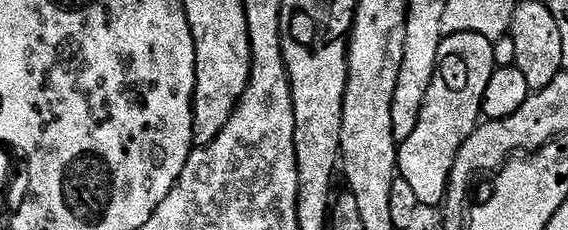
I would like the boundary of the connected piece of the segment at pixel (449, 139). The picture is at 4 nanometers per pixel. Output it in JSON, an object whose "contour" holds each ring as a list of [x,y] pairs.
{"contour":[[[460,32],[442,39],[435,74],[427,98],[423,98],[423,110],[419,110],[419,122],[397,149],[399,178],[411,186],[422,209],[440,209],[444,205],[455,158],[482,119],[483,94],[496,67],[493,41],[483,34]]]}

